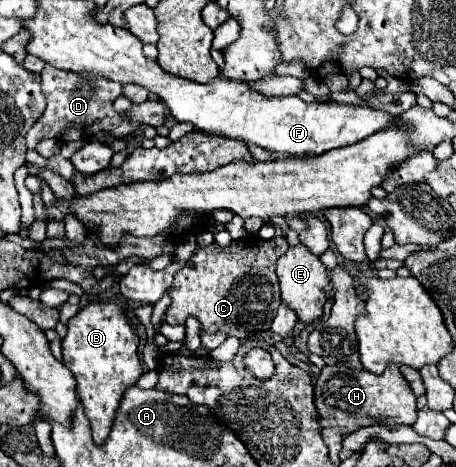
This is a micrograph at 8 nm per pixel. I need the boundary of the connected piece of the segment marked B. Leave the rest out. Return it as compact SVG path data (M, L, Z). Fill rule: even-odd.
M87 303L87 307L83 307L67 325L67 335L61 341L63 363L71 369L77 381L77 395L91 421L97 445L103 445L107 439L125 389L135 385L143 373L137 357L137 345L139 337L117 303Z

